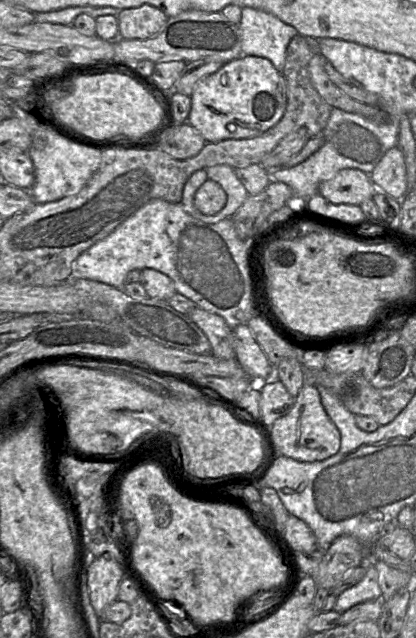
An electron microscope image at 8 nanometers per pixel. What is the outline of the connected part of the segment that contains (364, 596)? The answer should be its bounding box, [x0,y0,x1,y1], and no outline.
[333,558,382,614]

